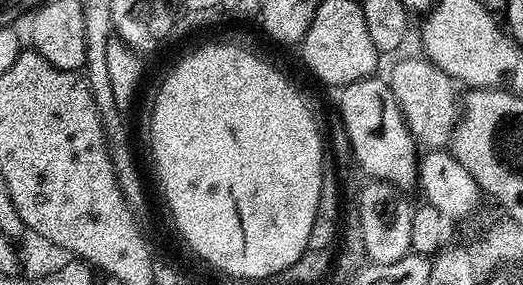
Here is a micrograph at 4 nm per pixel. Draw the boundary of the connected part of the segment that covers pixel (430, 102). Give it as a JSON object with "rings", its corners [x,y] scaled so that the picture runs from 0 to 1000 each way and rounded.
{"rings":[[[811,200],[782,204],[774,218],[763,218],[748,246],[744,298],[751,337],[759,337],[759,365],[778,425],[778,446],[786,453],[786,470],[795,502],[809,519],[847,519],[860,502],[872,439],[881,411],[881,344],[870,312],[872,291],[843,239],[836,239],[822,211]]]}

